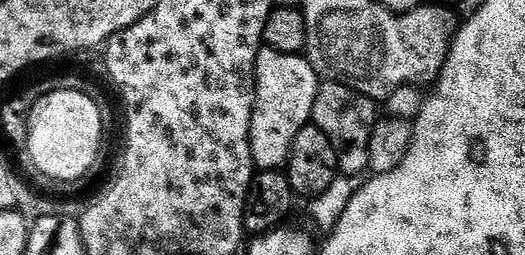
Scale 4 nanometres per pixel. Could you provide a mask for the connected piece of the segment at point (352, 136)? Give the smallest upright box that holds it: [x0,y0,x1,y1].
[312,82,378,176]

